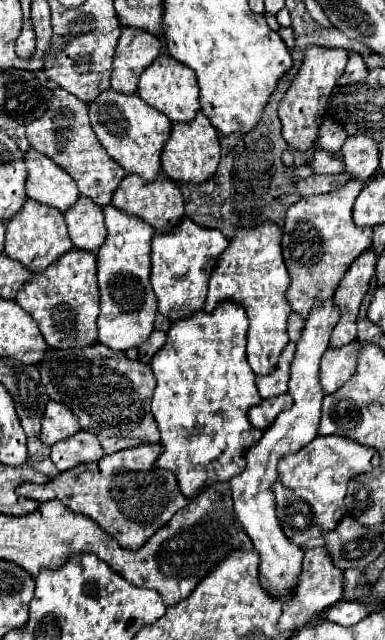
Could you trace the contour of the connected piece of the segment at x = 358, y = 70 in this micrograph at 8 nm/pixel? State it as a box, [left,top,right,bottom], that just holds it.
[337,53,366,85]

